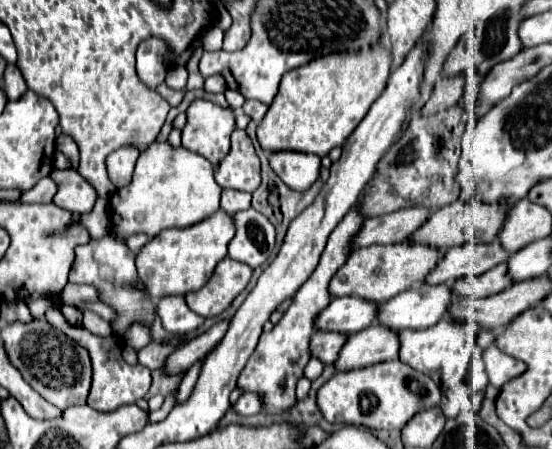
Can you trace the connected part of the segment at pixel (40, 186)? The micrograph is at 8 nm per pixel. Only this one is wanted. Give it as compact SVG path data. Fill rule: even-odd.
M45 177L45 179L41 179L35 185L33 191L23 195L23 201L29 201L29 203L51 203L55 193L57 193L57 183L51 177Z

